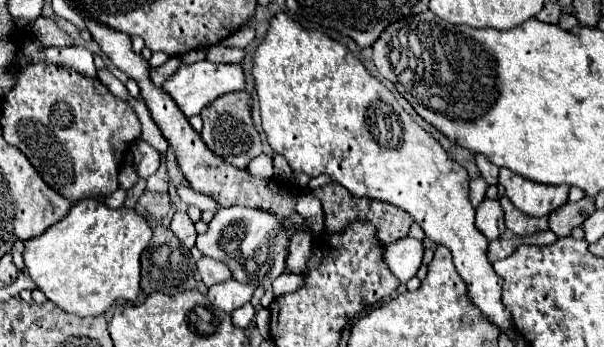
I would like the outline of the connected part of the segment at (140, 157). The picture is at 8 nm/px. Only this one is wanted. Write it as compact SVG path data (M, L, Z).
M137 139L133 153L135 153L135 163L133 163L133 167L135 167L137 175L139 175L141 179L151 177L151 175L157 171L157 167L159 167L161 155L159 155L153 147L149 147L145 141L141 141L141 139Z

